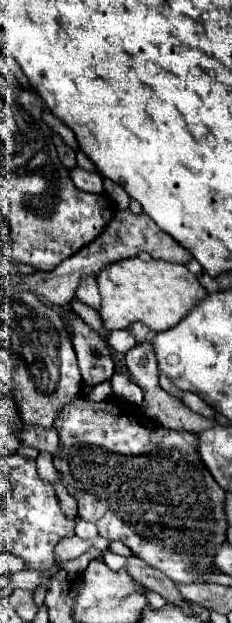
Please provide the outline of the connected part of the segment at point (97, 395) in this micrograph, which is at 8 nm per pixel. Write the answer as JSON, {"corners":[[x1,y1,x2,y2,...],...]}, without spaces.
{"corners":[[105,381,105,383,101,383,101,385,95,385,93,389,91,389,91,393,87,395,87,399,89,401,103,401,103,399,107,399,111,395,111,381]]}

